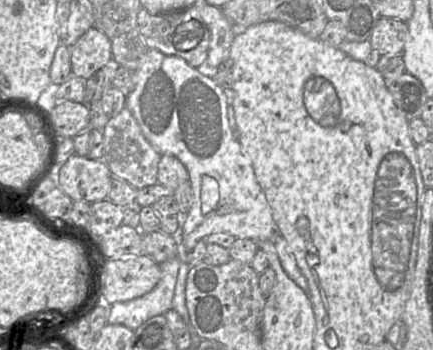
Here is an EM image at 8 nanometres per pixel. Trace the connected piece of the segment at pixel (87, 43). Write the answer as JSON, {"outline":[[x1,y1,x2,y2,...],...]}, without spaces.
{"outline":[[95,27,70,46,73,76,87,80,112,60,110,40]]}

